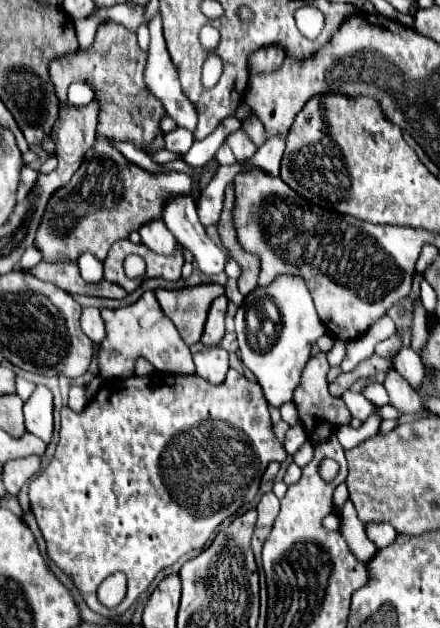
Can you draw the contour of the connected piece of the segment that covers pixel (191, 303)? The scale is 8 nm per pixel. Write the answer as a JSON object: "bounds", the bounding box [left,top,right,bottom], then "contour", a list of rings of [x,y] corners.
{"bounds":[155,283,225,345],"contour":[[[207,283],[185,287],[179,291],[157,289],[155,296],[163,313],[173,321],[187,345],[193,345],[201,339],[211,301],[223,293],[225,289],[221,285]]]}

